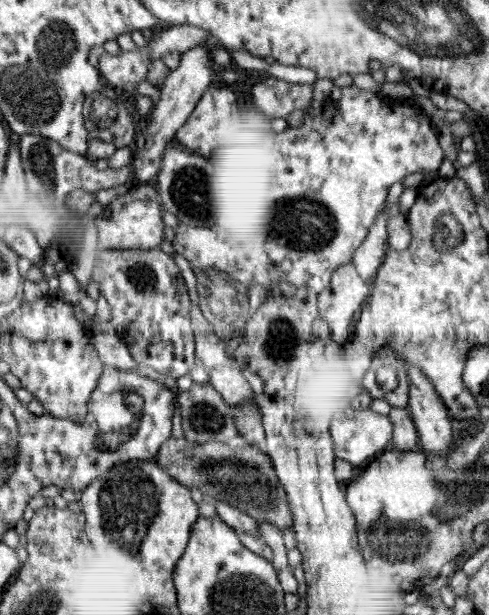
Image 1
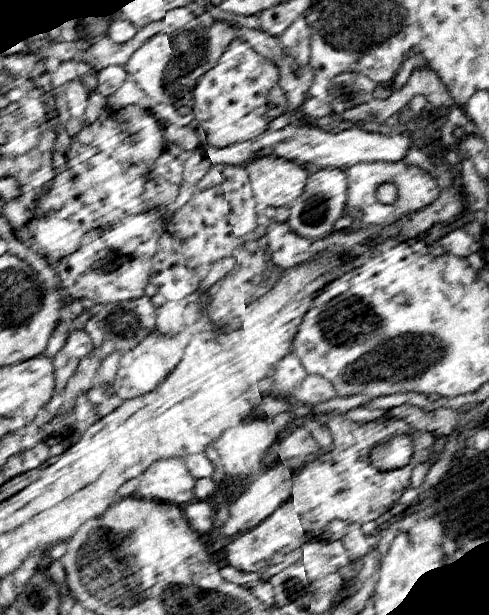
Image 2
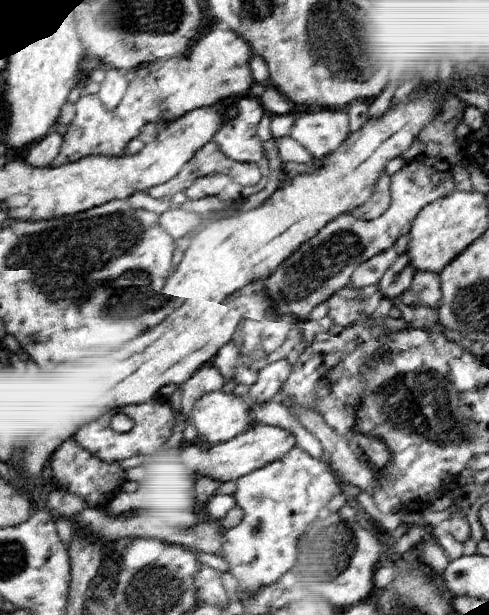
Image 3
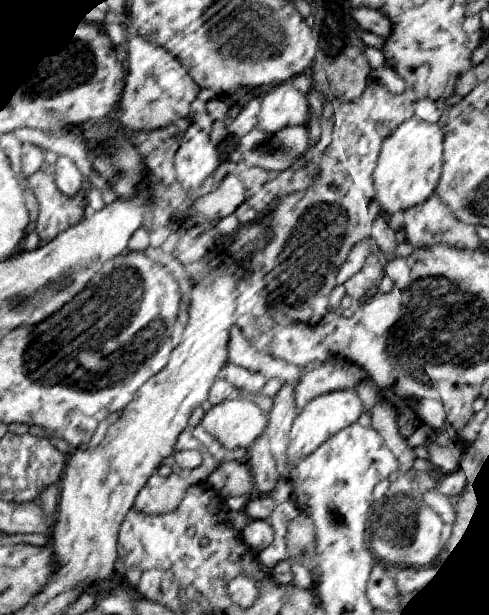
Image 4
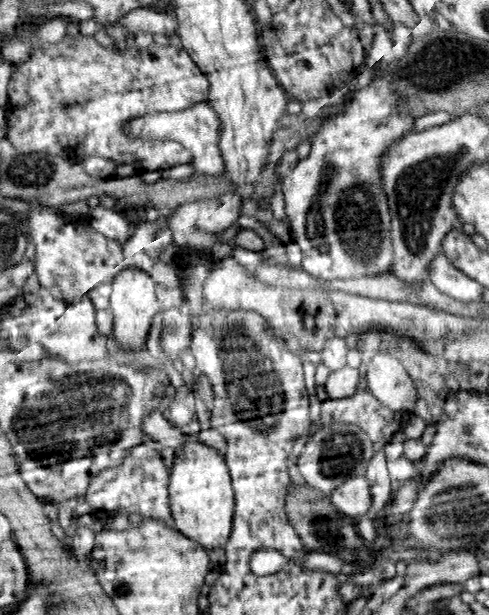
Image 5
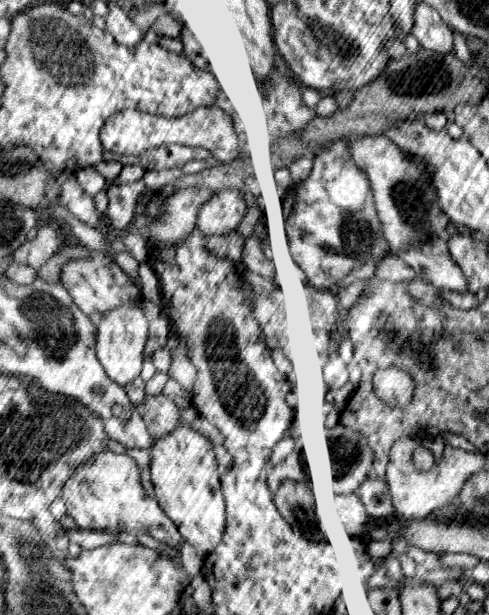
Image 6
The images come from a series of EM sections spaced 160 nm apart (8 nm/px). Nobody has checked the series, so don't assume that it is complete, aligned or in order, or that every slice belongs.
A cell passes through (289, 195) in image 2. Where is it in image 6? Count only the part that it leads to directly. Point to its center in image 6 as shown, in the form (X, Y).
(220, 214)

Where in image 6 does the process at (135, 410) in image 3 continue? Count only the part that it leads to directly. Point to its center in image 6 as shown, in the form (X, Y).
(132, 133)

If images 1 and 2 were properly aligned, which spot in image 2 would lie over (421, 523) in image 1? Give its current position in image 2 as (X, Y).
(128, 569)

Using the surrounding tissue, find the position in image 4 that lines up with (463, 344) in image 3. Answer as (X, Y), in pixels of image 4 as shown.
(471, 249)

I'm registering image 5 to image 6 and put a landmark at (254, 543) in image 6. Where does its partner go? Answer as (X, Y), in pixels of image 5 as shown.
(264, 535)

